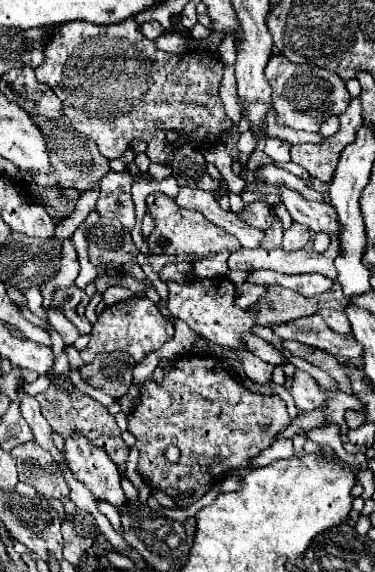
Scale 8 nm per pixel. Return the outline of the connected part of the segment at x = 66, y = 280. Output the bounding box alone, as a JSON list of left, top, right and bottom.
[41,238,79,310]

